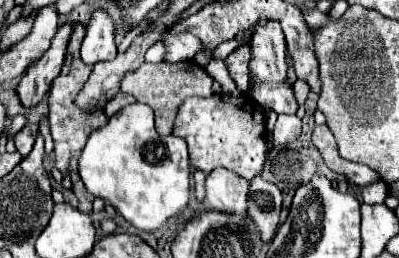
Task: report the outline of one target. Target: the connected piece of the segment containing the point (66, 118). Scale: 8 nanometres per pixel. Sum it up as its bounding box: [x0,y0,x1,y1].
[48,22,108,188]

